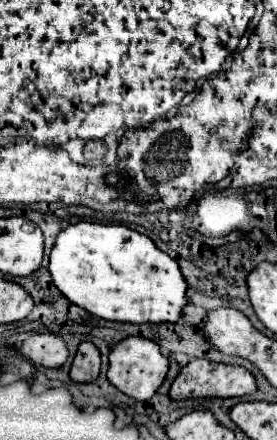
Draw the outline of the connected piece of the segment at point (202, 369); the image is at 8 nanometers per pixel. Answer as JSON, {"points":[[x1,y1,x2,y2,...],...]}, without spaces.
{"points":[[195,358,177,374,177,378,171,384,169,396,173,400,189,400,189,398,207,398,207,396,221,396,221,398,249,396,255,392,257,392,257,380,249,370,245,370,241,366,217,364,217,362,209,362,205,358]]}

